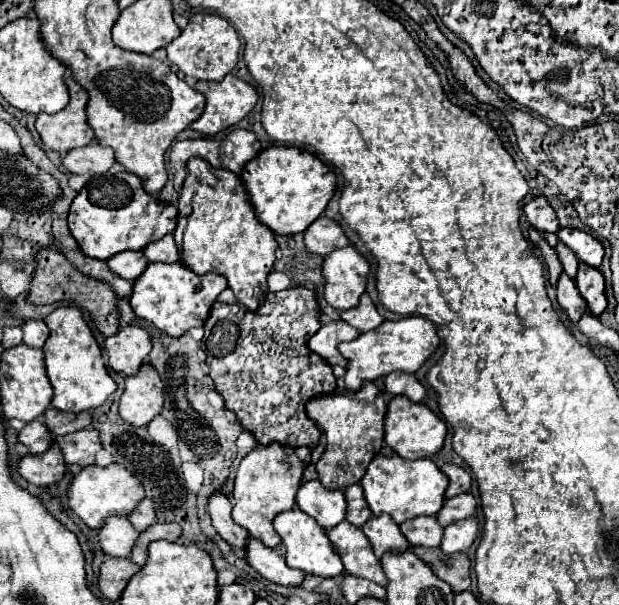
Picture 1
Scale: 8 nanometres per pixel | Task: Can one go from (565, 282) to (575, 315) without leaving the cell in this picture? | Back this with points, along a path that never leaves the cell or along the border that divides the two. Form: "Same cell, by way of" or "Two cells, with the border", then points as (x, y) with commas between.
Same cell, by way of (571, 299)

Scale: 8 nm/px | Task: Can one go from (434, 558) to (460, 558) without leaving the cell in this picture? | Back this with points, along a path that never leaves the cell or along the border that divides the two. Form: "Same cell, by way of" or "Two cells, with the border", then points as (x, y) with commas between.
Same cell, by way of (447, 561)

